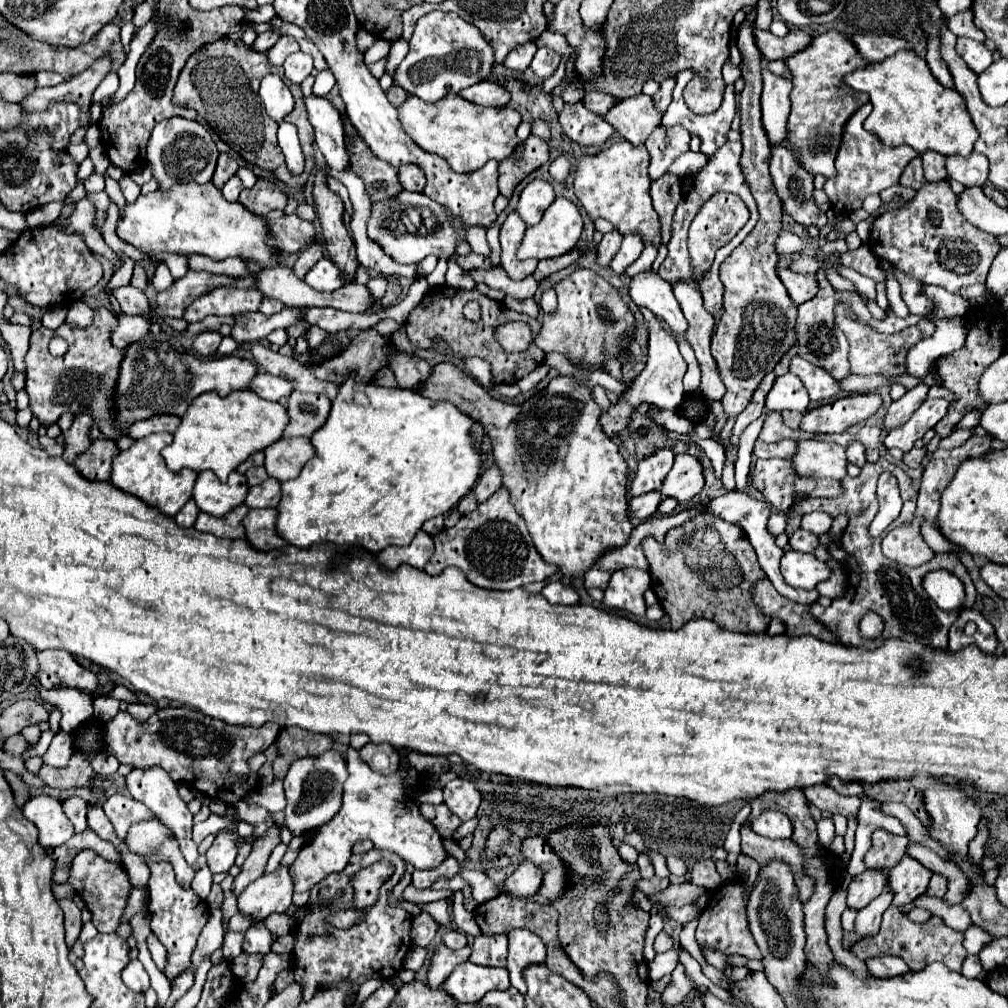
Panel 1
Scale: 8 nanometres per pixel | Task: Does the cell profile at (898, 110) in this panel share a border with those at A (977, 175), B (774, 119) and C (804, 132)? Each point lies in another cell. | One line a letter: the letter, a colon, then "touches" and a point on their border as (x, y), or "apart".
A: touches (960, 154)
B: apart
C: touches (855, 70)

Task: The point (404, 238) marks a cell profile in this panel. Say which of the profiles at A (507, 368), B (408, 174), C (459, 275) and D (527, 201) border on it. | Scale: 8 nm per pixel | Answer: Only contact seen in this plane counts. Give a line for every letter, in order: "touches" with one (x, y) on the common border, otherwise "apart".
A: touches (437, 286)
B: touches (411, 190)
C: touches (446, 272)
D: apart

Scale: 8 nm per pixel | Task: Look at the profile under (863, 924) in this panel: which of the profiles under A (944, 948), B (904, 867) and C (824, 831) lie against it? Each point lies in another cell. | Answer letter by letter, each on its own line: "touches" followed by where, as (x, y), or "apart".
A: touches (879, 926)
B: touches (891, 895)
C: apart

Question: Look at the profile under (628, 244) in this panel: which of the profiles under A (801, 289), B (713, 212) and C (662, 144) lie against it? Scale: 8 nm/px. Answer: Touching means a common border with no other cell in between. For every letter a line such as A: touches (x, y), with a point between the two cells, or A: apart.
A: apart
B: apart
C: apart

